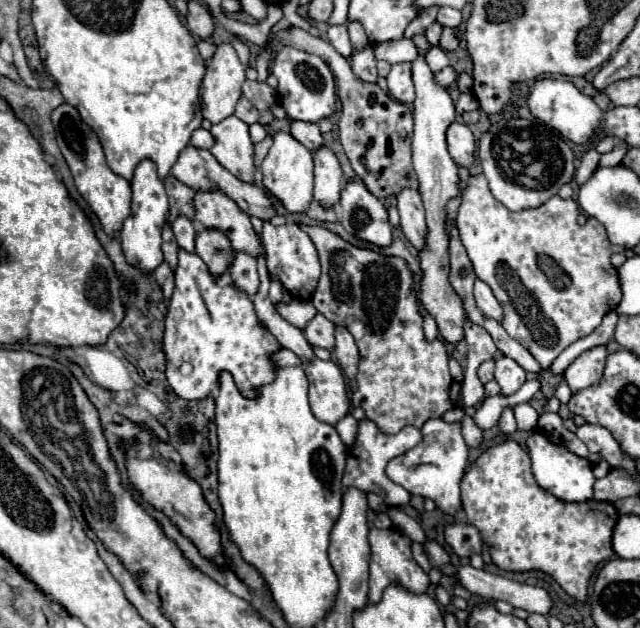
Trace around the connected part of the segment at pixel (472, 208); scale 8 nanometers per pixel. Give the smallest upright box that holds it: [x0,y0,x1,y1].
[457,175,623,369]

